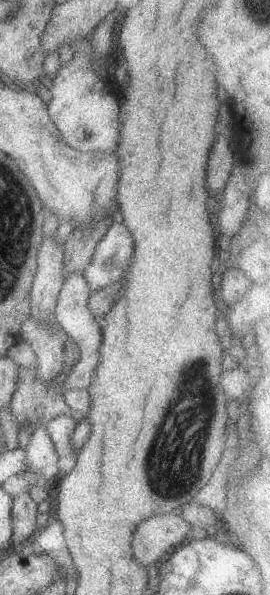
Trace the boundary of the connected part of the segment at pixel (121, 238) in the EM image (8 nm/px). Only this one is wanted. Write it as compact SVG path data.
M112 223L108 226L102 240L98 242L92 262L84 268L83 276L86 278L92 291L102 290L104 286L114 282L121 282L126 276L130 264L134 260L134 238L125 223Z

